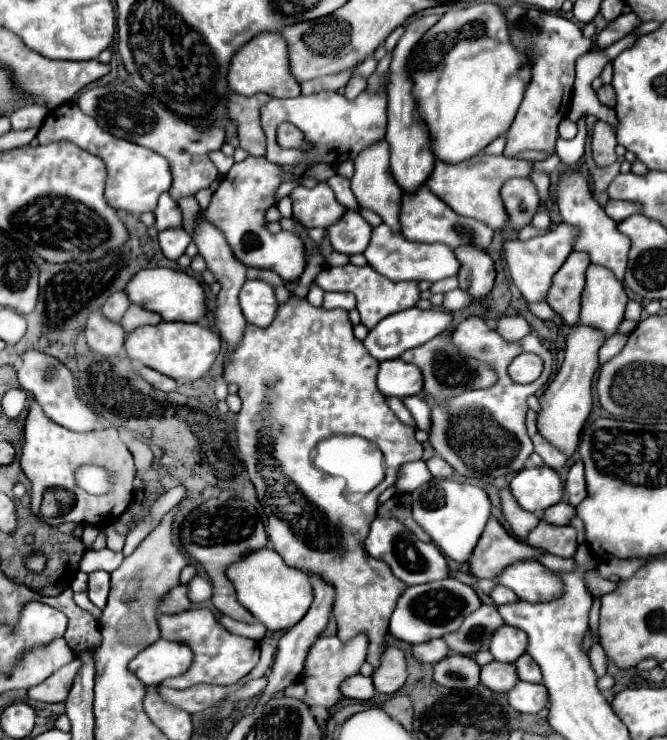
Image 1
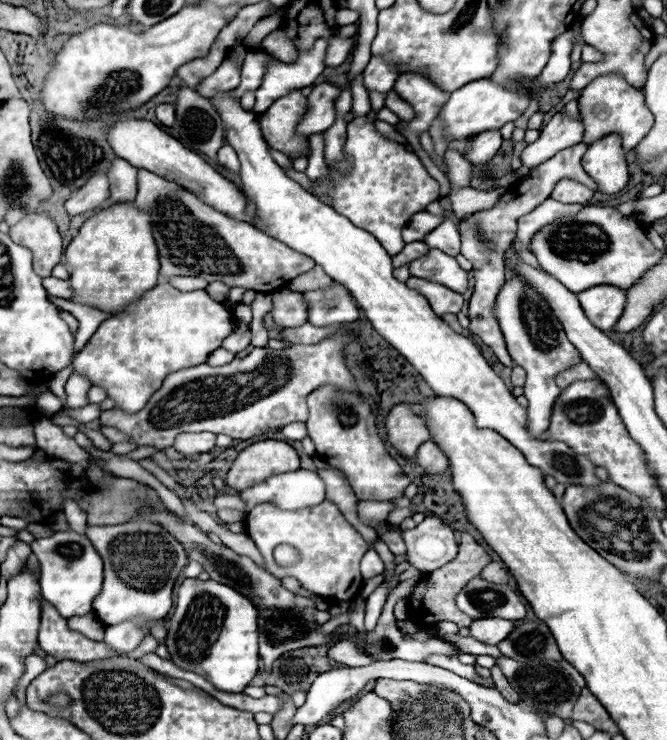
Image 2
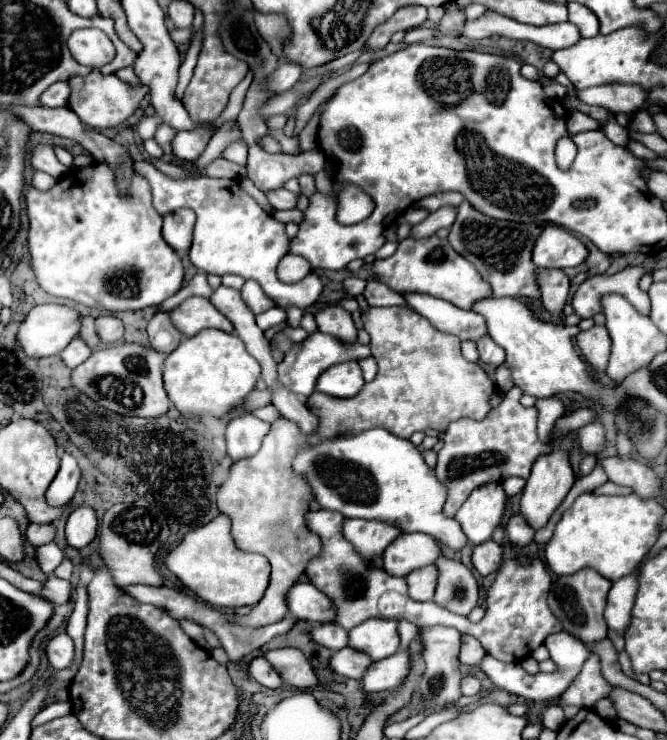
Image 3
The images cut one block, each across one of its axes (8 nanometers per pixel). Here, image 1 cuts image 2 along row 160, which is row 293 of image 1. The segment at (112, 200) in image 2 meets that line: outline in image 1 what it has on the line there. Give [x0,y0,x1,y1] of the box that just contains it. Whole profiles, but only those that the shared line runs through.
[102,290,130,322]

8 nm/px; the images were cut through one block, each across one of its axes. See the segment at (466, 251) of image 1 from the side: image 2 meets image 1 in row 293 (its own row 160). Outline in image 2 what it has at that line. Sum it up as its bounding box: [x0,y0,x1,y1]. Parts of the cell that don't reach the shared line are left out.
[448,130,502,166]

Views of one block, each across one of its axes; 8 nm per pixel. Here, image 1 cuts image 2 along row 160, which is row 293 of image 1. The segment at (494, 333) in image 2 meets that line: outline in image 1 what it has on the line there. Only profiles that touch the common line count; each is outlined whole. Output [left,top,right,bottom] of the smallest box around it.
[548,252,590,324]

